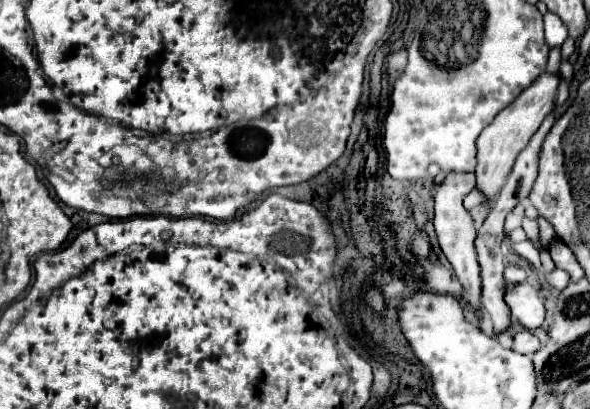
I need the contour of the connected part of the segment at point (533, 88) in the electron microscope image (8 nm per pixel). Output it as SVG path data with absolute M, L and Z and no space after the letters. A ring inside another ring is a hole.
M560 71L551 74L544 72L543 77L535 79L527 89L521 91L521 95L507 105L497 117L495 121L483 129L483 133L477 139L477 147L479 147L479 155L477 155L477 187L487 195L489 201L495 199L495 195L499 193L499 189L503 187L515 157L527 147L527 141L531 139L531 135L539 129L539 125L543 123L543 119L553 111L555 107L555 93L560 82Z

